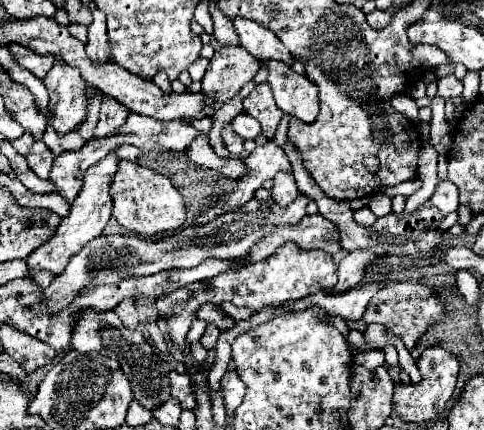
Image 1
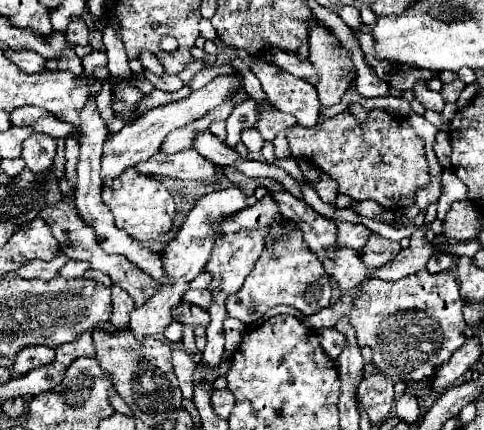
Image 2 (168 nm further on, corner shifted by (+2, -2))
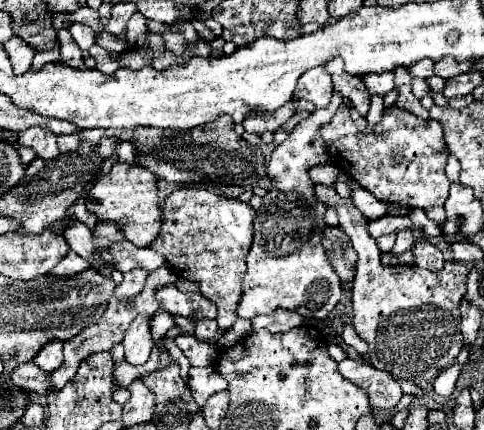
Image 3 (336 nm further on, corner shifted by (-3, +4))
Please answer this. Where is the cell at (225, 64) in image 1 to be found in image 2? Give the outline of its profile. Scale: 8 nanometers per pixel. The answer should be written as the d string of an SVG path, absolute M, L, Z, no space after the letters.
M215 78L213 82L209 82L207 86L203 86L201 90L189 94L187 98L183 98L179 102L171 102L167 106L157 106L153 110L147 110L145 118L141 118L141 122L133 122L133 126L123 126L121 132L109 136L107 142L105 142L103 160L101 160L101 176L103 178L113 178L113 176L121 174L121 170L133 166L135 162L141 162L141 160L157 154L165 136L171 130L187 126L193 120L199 120L211 108L225 102L225 94L229 94L229 86L233 86L233 82L229 82L229 78Z

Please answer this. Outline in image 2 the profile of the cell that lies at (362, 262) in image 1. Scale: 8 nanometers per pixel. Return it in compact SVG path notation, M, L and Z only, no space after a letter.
M371 234L369 242L367 242L365 248L363 248L361 260L363 260L367 266L377 268L377 266L383 266L383 264L391 262L399 252L401 252L401 244L399 244L399 242L385 240L385 238L379 236L379 234Z

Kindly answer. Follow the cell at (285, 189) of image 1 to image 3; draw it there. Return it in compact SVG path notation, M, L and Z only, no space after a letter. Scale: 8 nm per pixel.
M180 188L162 204L162 230L150 244L160 252L176 276L200 284L202 296L218 308L218 328L226 332L236 322L236 308L242 298L242 276L246 274L246 256L254 236L254 216L250 204L224 198L204 188Z

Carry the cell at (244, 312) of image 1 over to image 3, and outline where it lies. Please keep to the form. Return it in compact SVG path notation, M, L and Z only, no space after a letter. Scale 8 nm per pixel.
M98 224L94 226L94 238L96 240L110 240L110 242L122 242L122 232L114 228L114 224Z

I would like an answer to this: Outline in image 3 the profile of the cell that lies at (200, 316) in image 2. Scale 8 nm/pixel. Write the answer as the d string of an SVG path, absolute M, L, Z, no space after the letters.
M164 284L156 288L156 300L160 302L160 308L170 312L172 316L184 316L192 320L202 318L216 318L216 308L206 300L200 292L182 292L176 288L176 284Z

